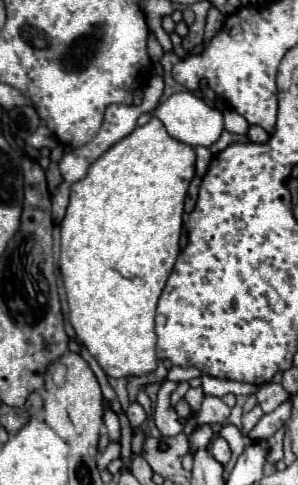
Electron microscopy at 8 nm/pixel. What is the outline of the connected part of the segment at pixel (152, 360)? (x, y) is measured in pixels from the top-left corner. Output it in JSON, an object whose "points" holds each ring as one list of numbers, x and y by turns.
{"points":[[159,118,137,126,97,158,87,176,71,186,71,202,61,220,59,270,69,300,69,320,81,344,111,378,145,376,157,368,155,308,179,254,183,200,195,176,195,150,171,138]]}

